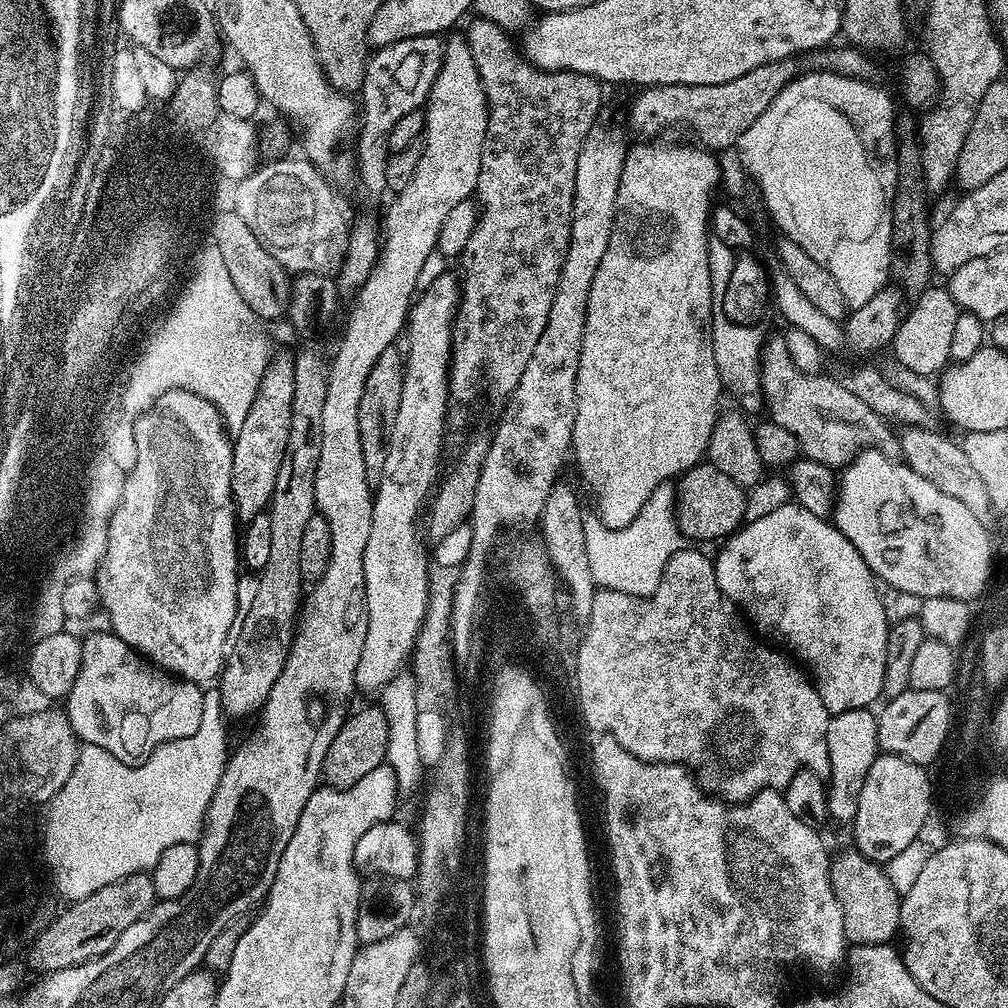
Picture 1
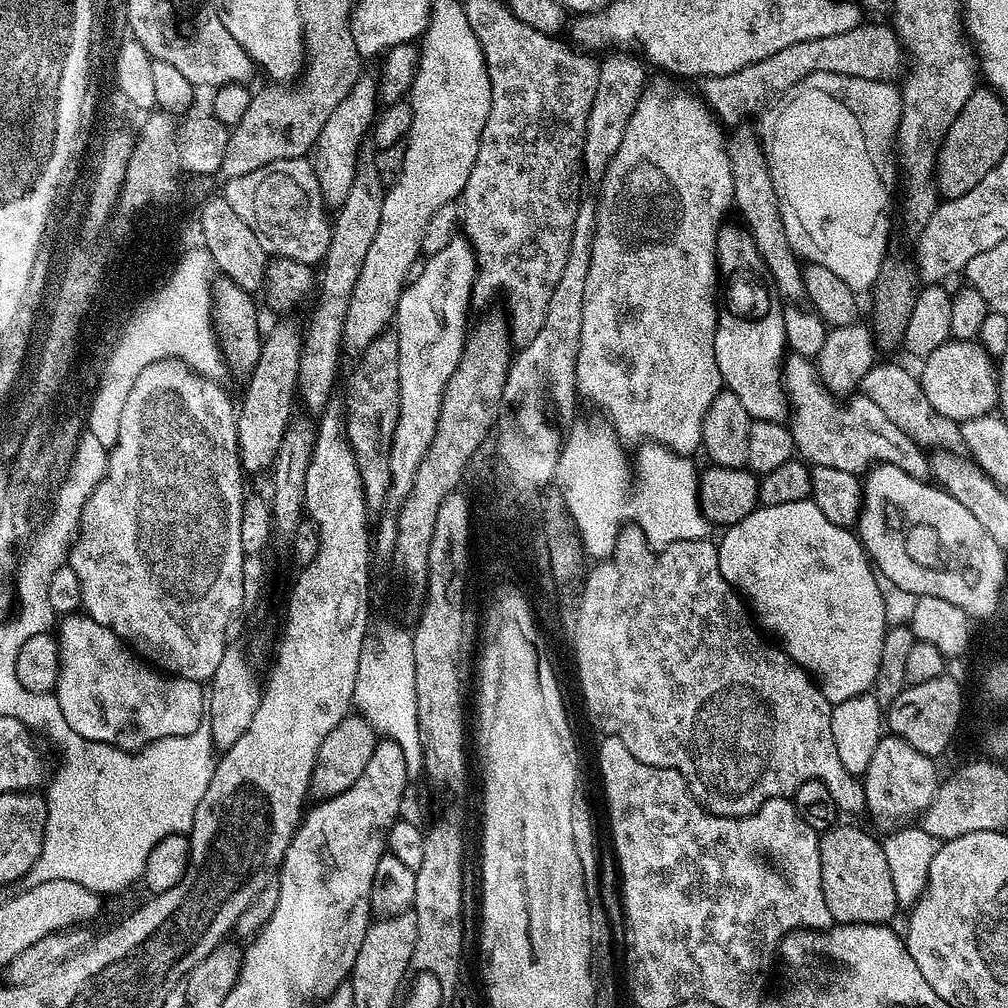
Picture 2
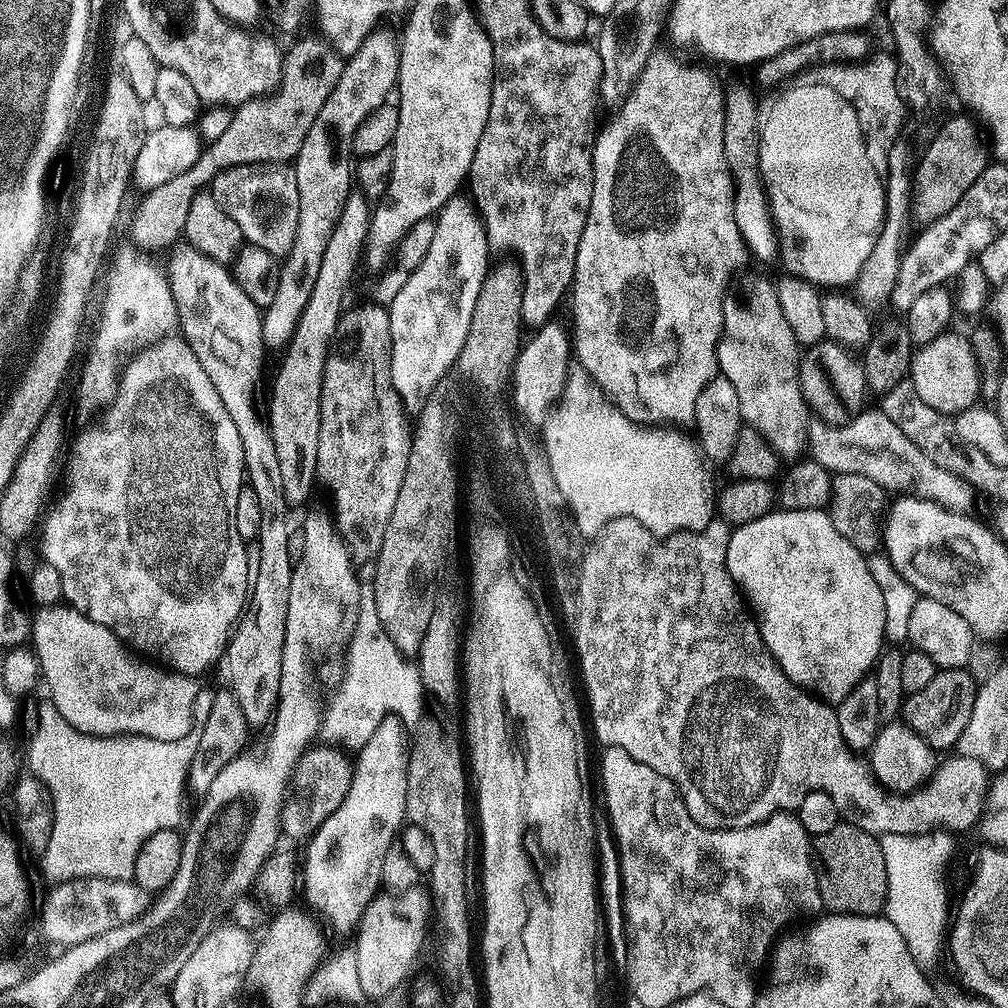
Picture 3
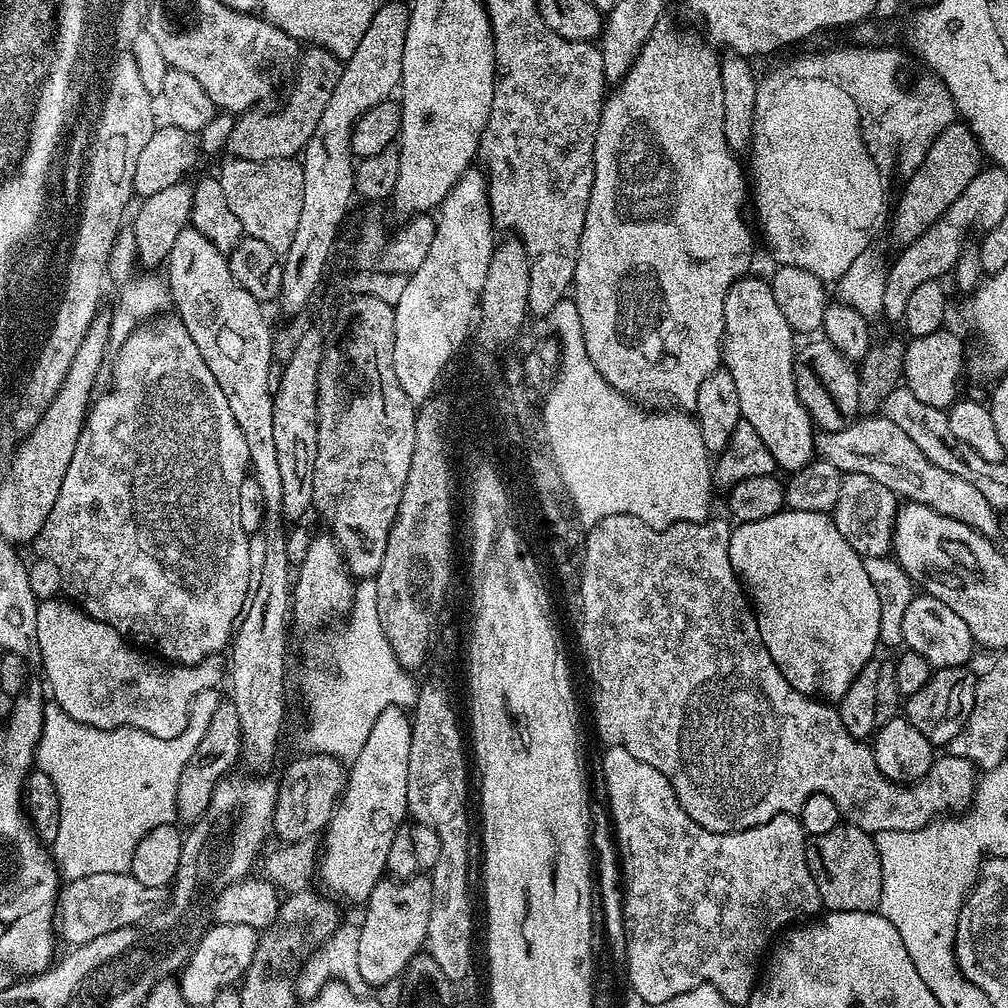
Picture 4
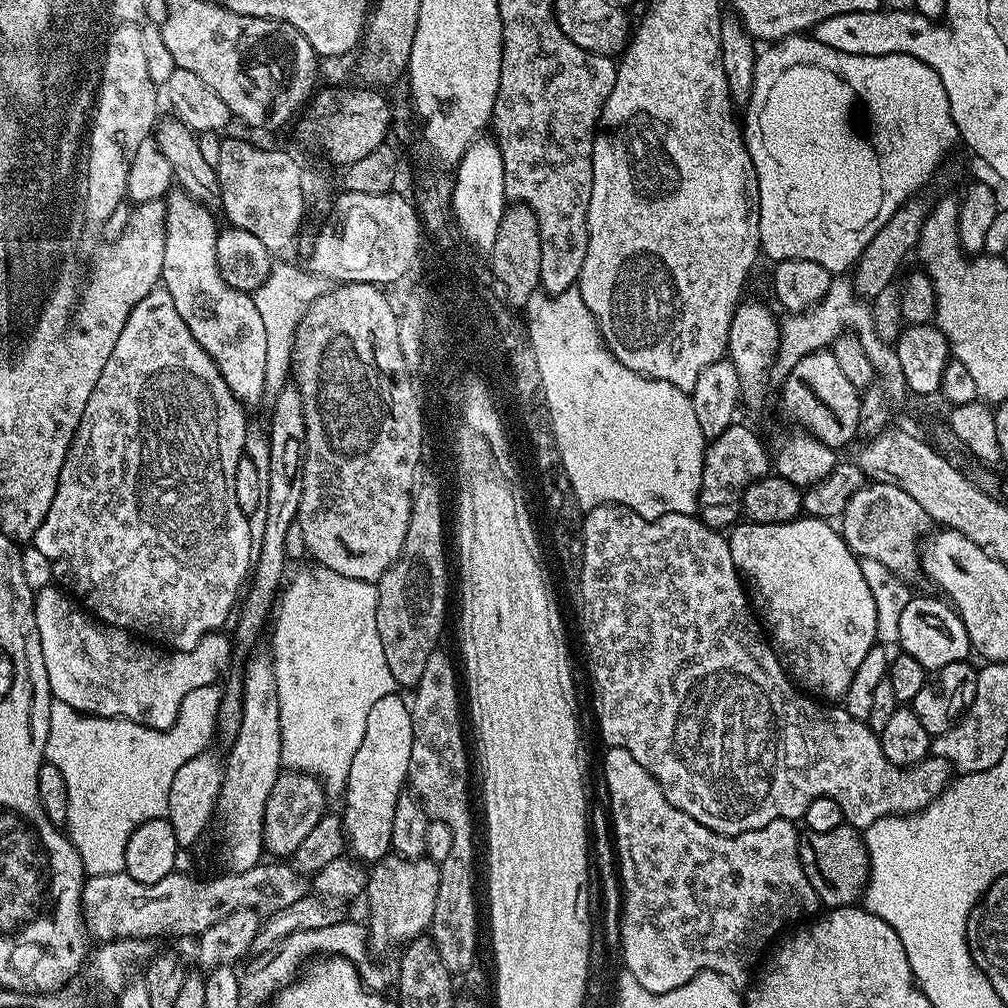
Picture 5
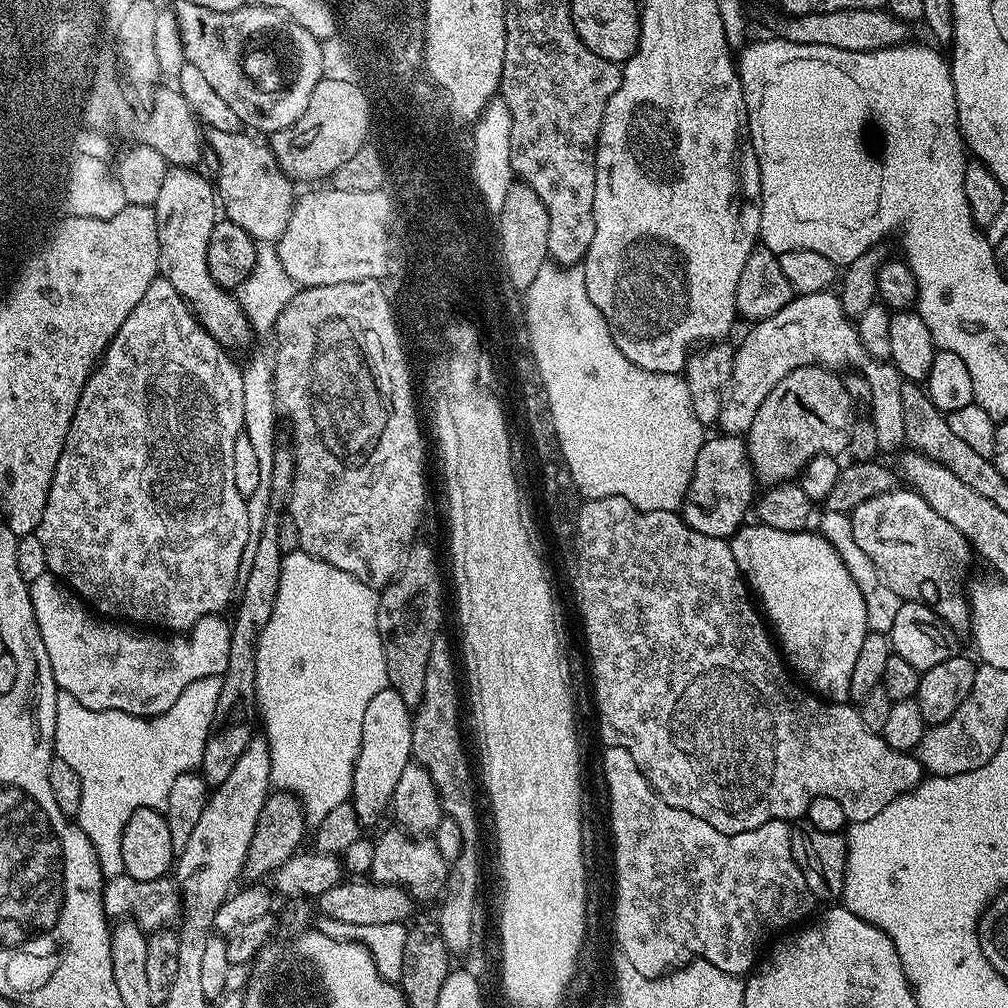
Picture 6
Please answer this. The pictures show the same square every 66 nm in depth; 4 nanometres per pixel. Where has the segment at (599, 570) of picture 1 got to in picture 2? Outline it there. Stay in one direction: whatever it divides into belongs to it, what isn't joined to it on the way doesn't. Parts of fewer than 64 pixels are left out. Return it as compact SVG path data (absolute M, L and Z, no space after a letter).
M577 423L567 433L554 477L555 487L559 489L564 499L575 533L583 544L583 551L589 557L592 555L593 561L596 562L611 557L616 546L616 537L622 525L627 521L624 519L628 515L636 519L633 520L635 527L644 532L645 538L656 550L663 550L670 547L672 543L683 540L709 539L710 525L704 517L703 510L700 509L700 477L698 468L691 464L693 461L689 457L679 456L677 452L671 452L669 448L664 448L660 444L645 443L636 456L636 493L633 494L631 500L628 497L628 460L624 457L625 445L607 423L599 423Z

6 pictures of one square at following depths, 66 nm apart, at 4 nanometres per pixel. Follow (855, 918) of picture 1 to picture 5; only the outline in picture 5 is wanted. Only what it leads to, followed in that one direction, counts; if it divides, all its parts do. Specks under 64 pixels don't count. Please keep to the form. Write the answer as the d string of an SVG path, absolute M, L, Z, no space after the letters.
M845 822L826 834L801 831L798 854L802 862L802 870L806 870L806 878L810 878L810 886L814 886L814 894L818 894L820 903L825 909L847 908L855 905L863 897L864 887L868 885L868 851L864 845L861 829Z

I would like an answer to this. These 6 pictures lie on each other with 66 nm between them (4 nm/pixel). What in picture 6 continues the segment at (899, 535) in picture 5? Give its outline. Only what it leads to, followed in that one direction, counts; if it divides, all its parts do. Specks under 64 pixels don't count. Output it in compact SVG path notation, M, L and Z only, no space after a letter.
M904 486L897 487L895 490L887 492L886 494L878 494L874 498L866 498L866 502L859 504L858 507L850 513L852 525L854 526L854 542L858 542L859 548L870 557L870 562L874 562L874 566L878 566L878 570L884 576L884 581L899 594L901 601L917 600L919 604L929 604L951 628L957 630L967 629L970 624L970 600L966 595L966 588L960 585L959 568L967 562L968 555L973 555L974 548L966 536L963 536L961 532L956 530L950 522L946 522L946 518L942 518L942 514L938 514L938 510L930 507L915 490L909 490L907 487L904 487L904 489L903 487Z

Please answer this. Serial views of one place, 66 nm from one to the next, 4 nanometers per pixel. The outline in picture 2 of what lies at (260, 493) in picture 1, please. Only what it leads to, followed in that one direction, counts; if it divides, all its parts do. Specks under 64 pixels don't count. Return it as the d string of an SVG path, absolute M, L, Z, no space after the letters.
M280 320L272 329L267 329L260 345L258 362L247 377L248 385L244 388L244 397L238 400L238 415L236 418L236 437L240 451L240 466L245 473L264 472L276 463L276 455L282 446L282 438L286 434L288 425L294 420L292 414L292 400L297 397L296 374L300 365L300 350L304 345L301 325L296 325L292 320Z

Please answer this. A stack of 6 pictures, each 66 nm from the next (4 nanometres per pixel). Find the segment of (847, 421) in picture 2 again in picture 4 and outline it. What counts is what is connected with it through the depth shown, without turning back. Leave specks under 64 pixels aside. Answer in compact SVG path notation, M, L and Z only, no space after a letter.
M883 414L865 415L855 422L847 424L841 432L821 431L818 436L818 452L823 459L829 460L842 474L849 472L866 474L866 478L874 478L874 482L882 482L882 486L886 486L890 491L896 493L897 497L914 504L925 504L938 514L946 514L958 522L966 522L966 526L978 530L989 538L996 538L1000 532L1001 517L996 509L990 506L990 502L986 498L982 498L982 494L978 494L978 490L974 490L974 486L970 486L970 482L942 470L942 466L934 466L934 462L930 462L930 458L926 458L926 454L922 454L922 450L918 450L918 446L914 446L914 442L910 442L910 438L906 438L904 431L898 430L898 426L894 426L894 422L890 422L888 417Z

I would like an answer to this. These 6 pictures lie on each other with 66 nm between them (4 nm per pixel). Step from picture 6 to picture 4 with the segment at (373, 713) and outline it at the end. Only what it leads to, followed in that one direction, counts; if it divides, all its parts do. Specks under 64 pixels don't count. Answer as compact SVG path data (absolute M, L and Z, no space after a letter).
M405 709L382 710L374 718L366 746L362 746L358 758L347 769L344 794L328 819L318 852L318 880L333 892L328 891L333 897L367 901L370 890L385 875L390 842L394 842L394 834L408 816L406 774L410 766L411 737L412 722Z

